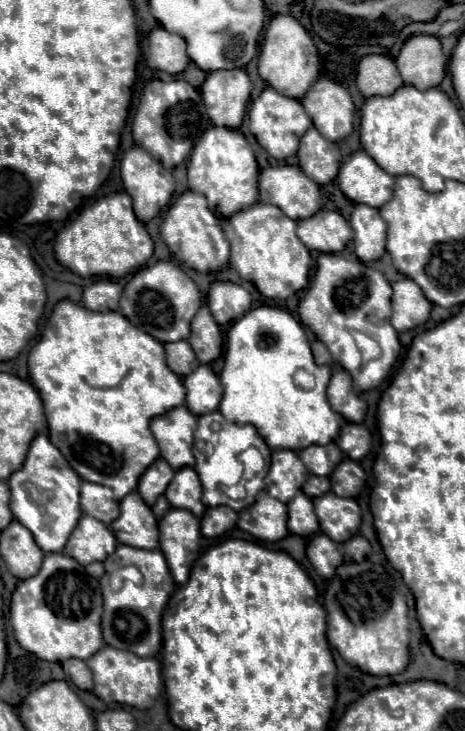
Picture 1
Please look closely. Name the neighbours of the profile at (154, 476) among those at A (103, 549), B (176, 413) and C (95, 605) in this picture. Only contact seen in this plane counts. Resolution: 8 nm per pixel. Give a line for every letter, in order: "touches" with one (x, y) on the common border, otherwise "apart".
A: apart
B: touches (168, 463)
C: apart

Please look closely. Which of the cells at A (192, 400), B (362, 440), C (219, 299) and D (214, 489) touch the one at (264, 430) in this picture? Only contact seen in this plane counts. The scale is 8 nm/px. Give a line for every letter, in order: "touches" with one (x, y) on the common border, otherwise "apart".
A: touches (221, 389)
B: touches (339, 431)
C: touches (241, 315)
D: touches (247, 423)

